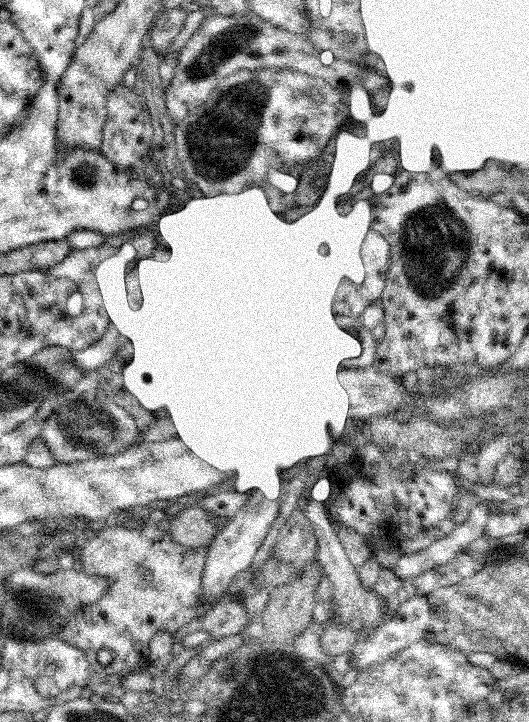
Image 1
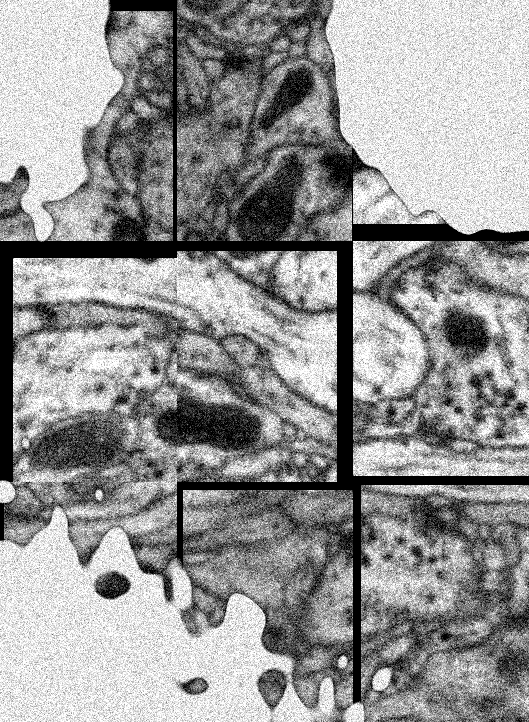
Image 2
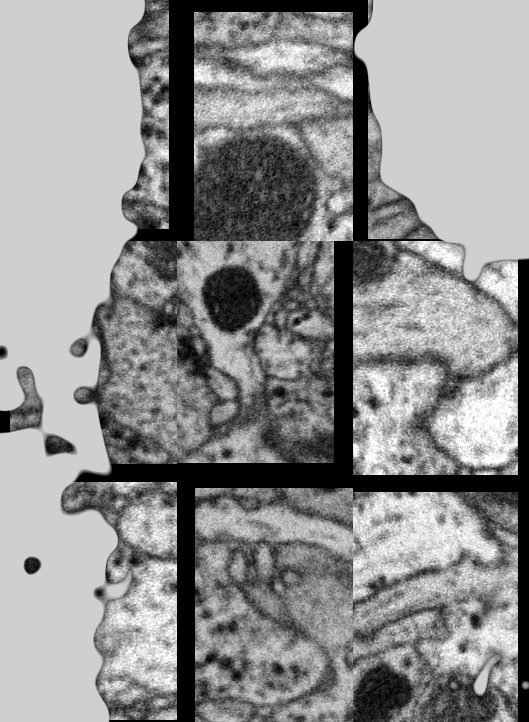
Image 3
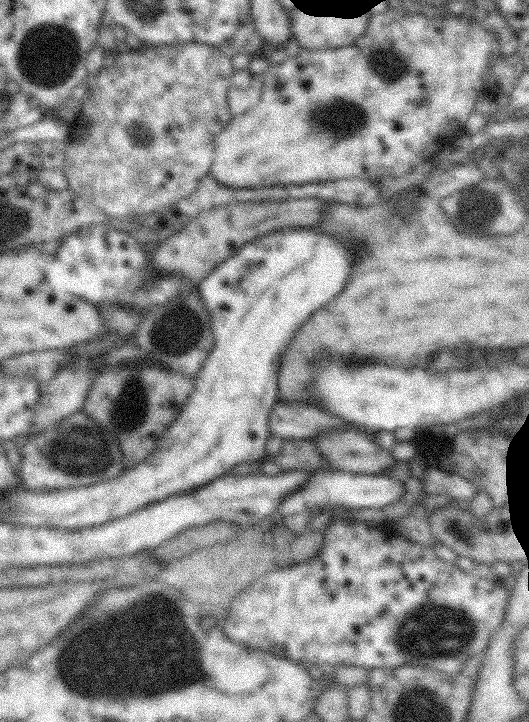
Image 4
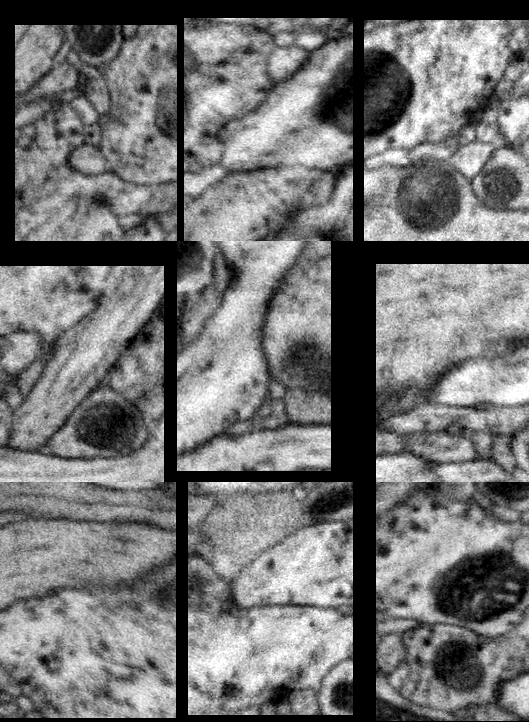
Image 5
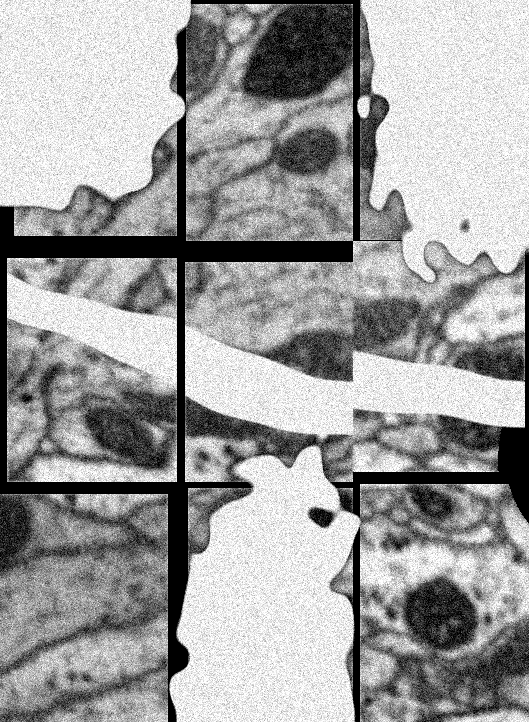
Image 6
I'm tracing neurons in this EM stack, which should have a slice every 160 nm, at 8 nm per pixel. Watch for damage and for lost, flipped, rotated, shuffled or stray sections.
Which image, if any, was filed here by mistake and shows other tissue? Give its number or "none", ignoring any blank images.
none

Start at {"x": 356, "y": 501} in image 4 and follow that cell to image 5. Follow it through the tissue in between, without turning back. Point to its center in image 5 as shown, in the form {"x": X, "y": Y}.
{"x": 469, "y": 475}

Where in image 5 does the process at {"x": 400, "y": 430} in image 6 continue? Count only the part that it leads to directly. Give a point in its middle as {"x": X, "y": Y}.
{"x": 438, "y": 446}

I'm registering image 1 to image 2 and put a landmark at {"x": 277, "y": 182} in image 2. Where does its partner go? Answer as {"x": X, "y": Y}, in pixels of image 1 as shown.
{"x": 234, "y": 119}

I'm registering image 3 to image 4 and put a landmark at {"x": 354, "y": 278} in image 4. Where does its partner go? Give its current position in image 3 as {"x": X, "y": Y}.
{"x": 500, "y": 300}

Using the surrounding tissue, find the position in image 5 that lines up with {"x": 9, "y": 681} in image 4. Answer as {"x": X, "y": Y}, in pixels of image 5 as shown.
{"x": 23, "y": 603}

